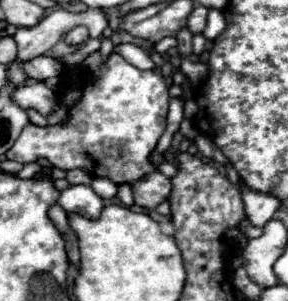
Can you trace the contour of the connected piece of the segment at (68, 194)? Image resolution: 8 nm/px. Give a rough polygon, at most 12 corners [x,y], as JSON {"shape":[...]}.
{"shape":[[91,186],[63,190],[57,204],[67,214],[91,220],[101,216],[103,200]]}

